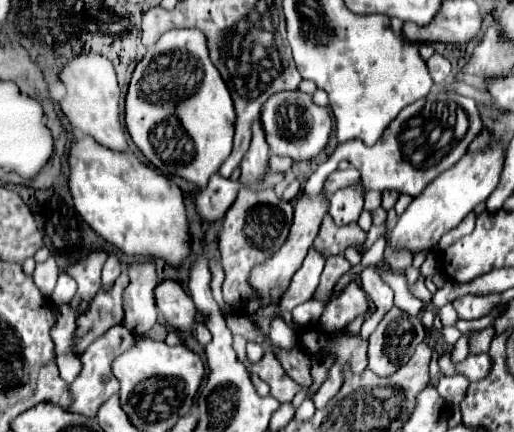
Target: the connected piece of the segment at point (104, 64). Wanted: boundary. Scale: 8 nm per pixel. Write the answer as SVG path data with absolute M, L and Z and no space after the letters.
M95 51L75 53L73 59L59 71L59 79L67 89L65 97L59 101L59 107L69 123L83 135L93 137L109 149L129 151L127 133L119 119L119 85L111 61Z

